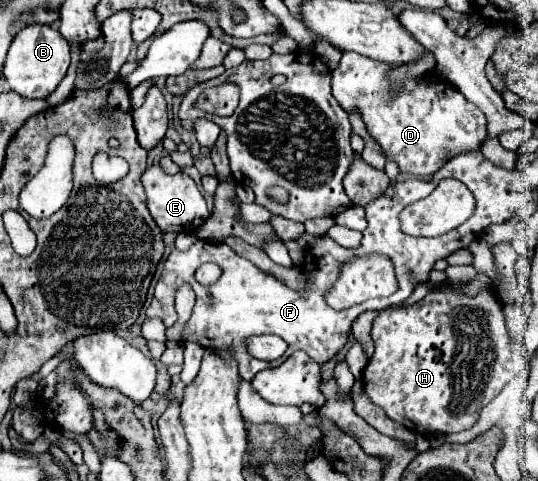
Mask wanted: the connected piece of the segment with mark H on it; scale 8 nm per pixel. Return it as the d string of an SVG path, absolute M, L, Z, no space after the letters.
M432 291L408 309L386 309L372 323L374 357L364 369L364 389L390 419L418 433L458 433L470 429L480 409L488 405L502 387L514 379L512 359L516 341L506 329L506 315L494 293L482 291L474 297L456 291Z

